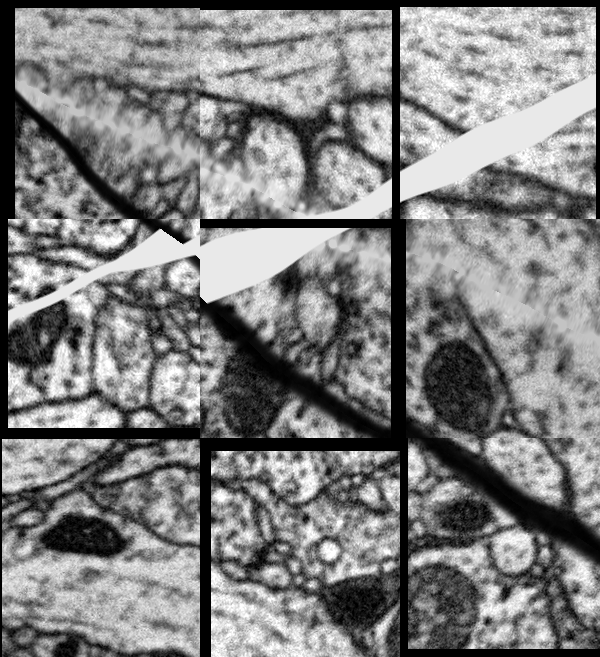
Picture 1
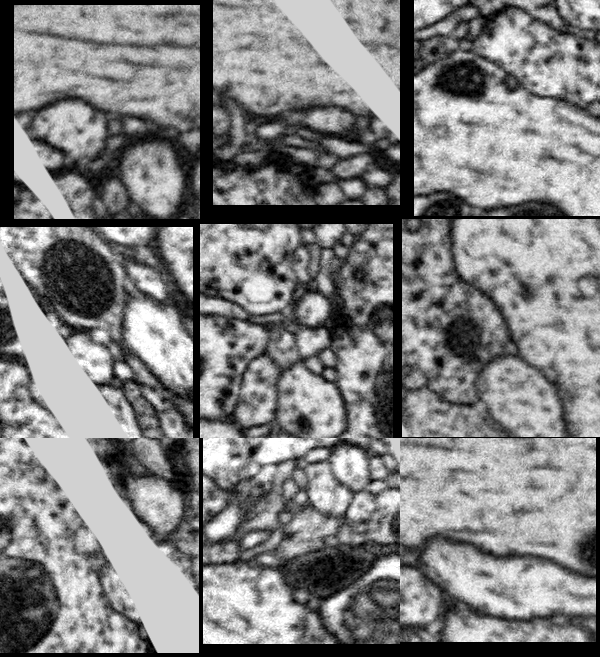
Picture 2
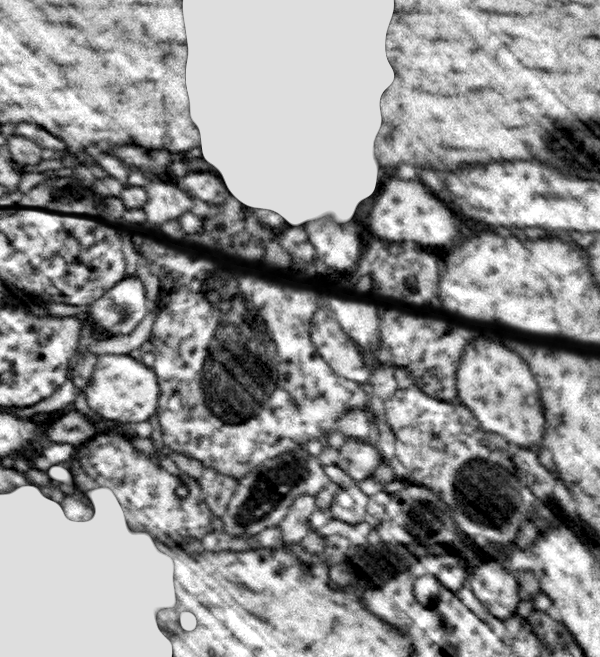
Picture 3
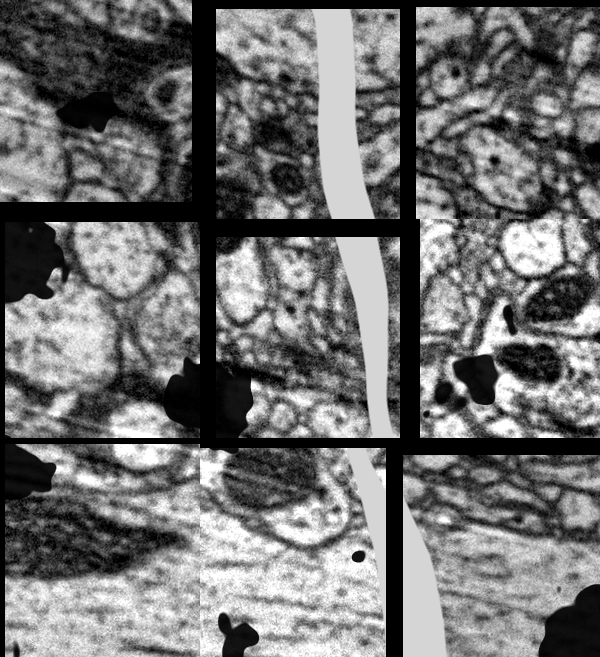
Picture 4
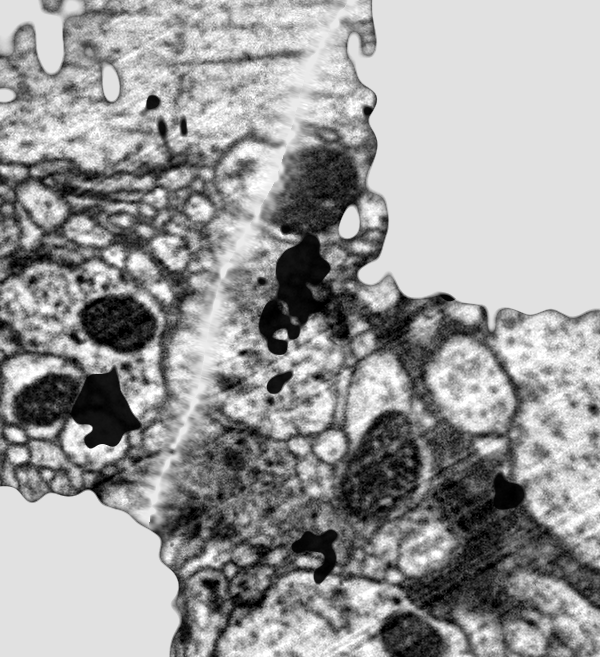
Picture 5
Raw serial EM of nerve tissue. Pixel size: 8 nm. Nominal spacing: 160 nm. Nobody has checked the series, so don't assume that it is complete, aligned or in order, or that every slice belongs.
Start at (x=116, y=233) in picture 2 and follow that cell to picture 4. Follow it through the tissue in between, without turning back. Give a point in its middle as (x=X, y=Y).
(x=110, y=245)

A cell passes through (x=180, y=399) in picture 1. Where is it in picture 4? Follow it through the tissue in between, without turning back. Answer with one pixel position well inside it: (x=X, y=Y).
(x=534, y=247)

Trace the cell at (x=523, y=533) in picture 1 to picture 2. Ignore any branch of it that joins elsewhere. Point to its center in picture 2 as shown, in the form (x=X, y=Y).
(x=95, y=363)

